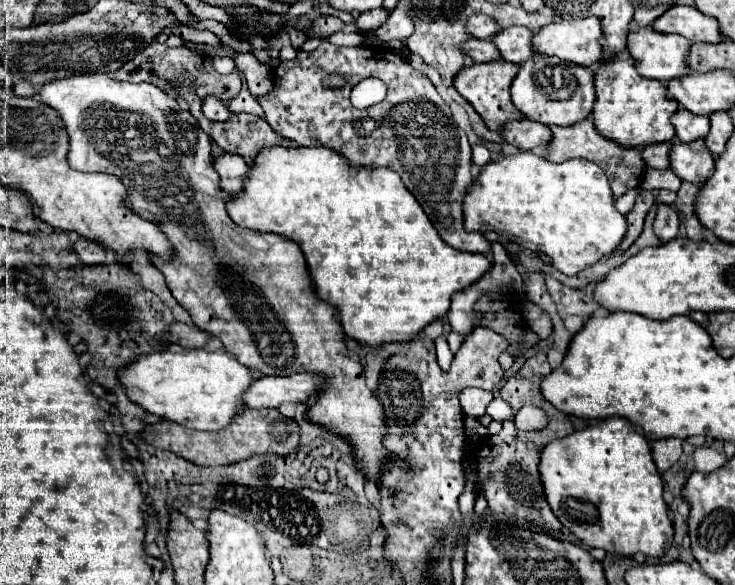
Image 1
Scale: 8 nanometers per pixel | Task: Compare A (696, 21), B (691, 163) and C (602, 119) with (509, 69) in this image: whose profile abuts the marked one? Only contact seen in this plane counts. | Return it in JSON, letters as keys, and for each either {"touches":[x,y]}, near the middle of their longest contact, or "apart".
{"A":"apart","B":"apart","C":"apart"}

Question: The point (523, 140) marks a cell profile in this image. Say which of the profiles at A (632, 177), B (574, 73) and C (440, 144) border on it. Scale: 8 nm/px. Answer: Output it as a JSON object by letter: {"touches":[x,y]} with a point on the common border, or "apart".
{"A":{"touches":[552,136]},"B":{"touches":[537,122]},"C":"apart"}

